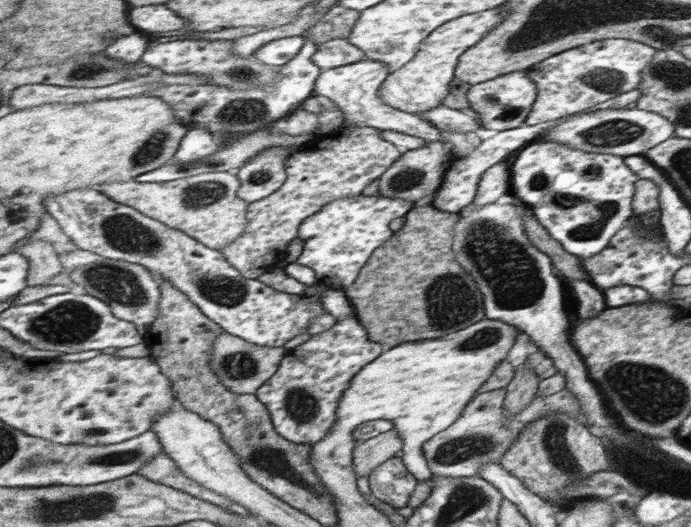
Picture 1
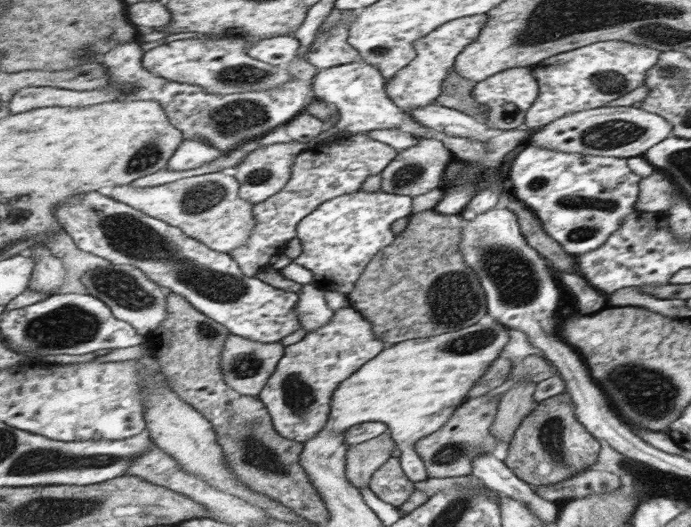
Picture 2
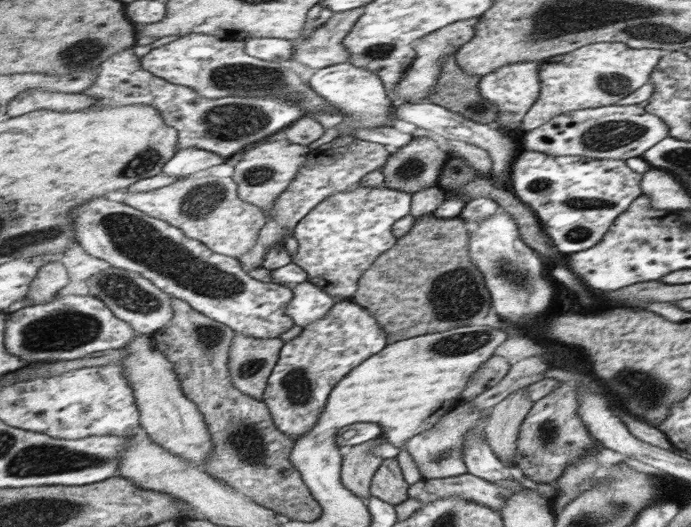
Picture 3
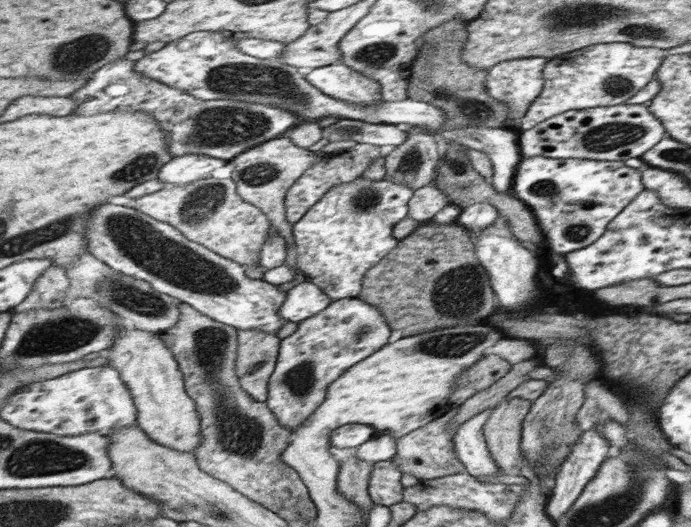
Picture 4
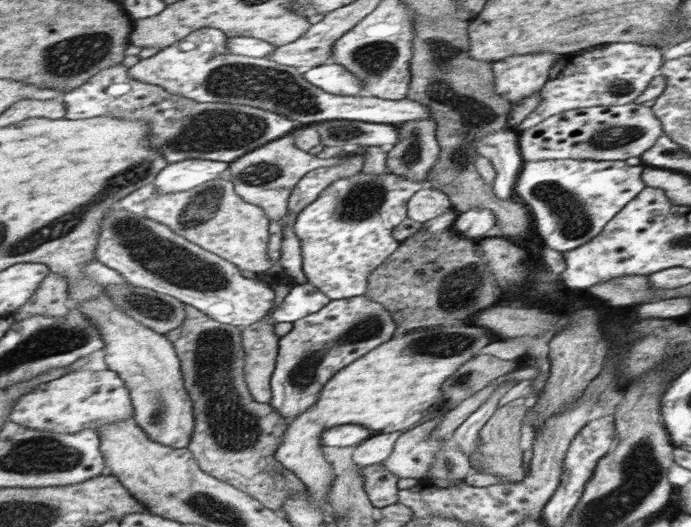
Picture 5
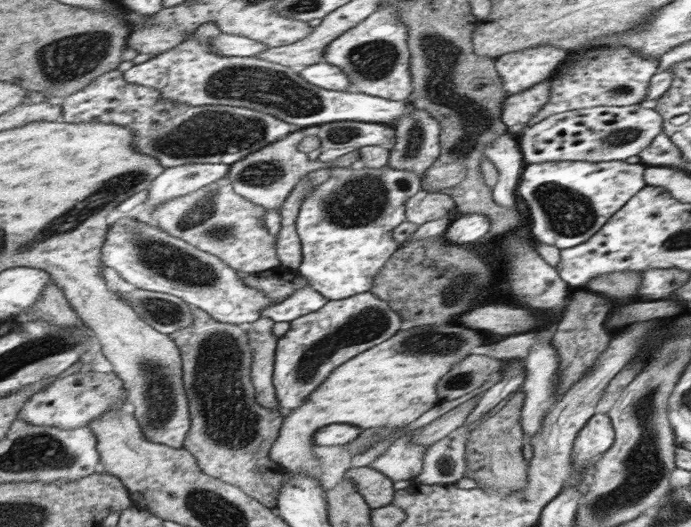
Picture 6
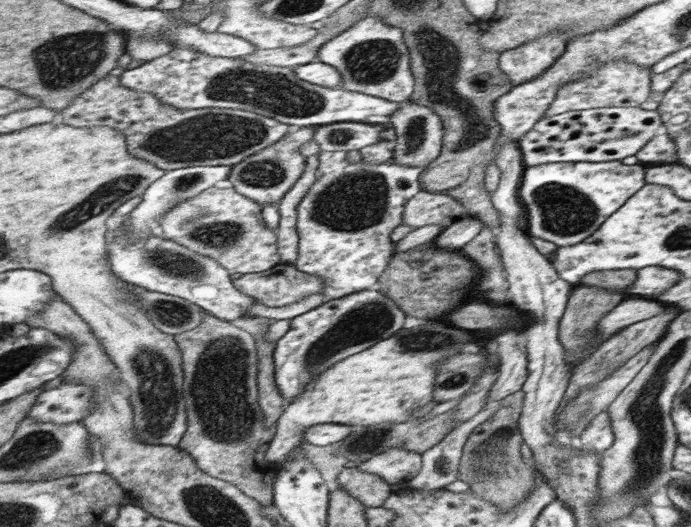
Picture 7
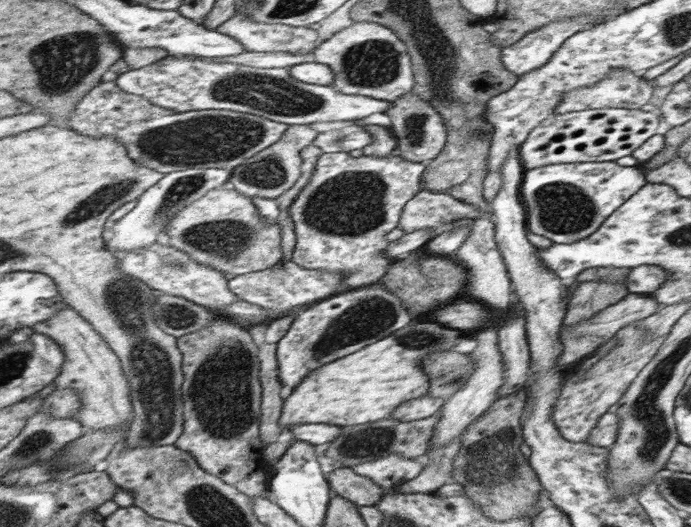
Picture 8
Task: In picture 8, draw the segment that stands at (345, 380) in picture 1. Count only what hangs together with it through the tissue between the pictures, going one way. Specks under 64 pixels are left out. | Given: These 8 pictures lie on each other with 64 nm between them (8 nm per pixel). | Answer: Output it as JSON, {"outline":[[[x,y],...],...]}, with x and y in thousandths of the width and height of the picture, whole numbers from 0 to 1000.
{"outline":[[[544,539],[541,546],[528,543],[495,558],[483,558],[480,564],[459,571],[437,596],[428,600],[414,634],[399,653],[405,723],[408,723],[408,731],[417,734],[412,746],[421,744],[420,736],[431,734],[431,729],[443,717],[443,710],[449,710],[452,702],[483,687],[489,679],[498,679],[504,672],[512,672],[512,668],[524,664],[527,657],[541,653],[541,649],[567,636],[573,626],[585,622],[593,611],[593,603],[590,603],[590,592],[582,584],[582,575],[563,548]]]}

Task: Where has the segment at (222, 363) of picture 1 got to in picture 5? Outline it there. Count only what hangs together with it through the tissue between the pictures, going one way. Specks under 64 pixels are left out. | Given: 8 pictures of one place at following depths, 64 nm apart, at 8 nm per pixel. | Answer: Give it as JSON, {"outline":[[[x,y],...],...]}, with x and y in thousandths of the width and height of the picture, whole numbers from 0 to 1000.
{"outline":[[[391,609],[365,615],[350,626],[356,668],[355,713],[366,757],[375,765],[394,763],[394,713],[405,672],[405,641]]]}

